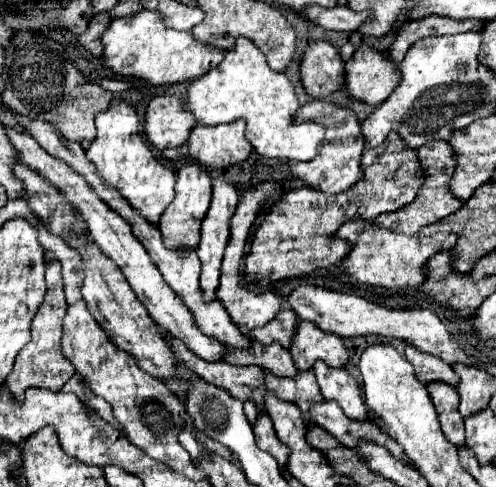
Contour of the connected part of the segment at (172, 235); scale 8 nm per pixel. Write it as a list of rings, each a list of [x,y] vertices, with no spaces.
[[[188,162],[182,164],[176,172],[176,186],[174,186],[174,200],[164,210],[160,218],[160,230],[164,232],[164,244],[188,244],[188,248],[196,248],[200,242],[200,222],[208,212],[210,196],[212,196],[212,178],[210,174],[198,164]]]

